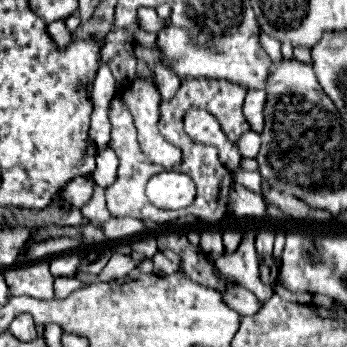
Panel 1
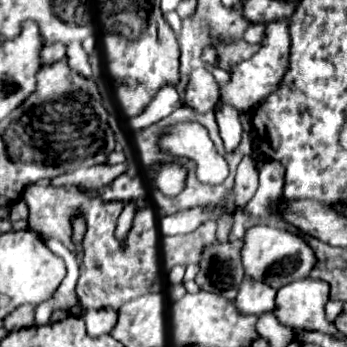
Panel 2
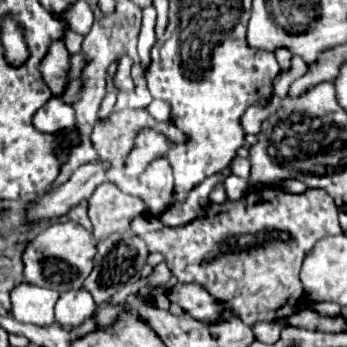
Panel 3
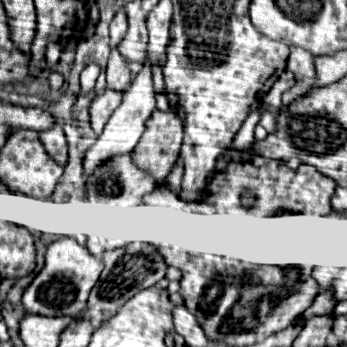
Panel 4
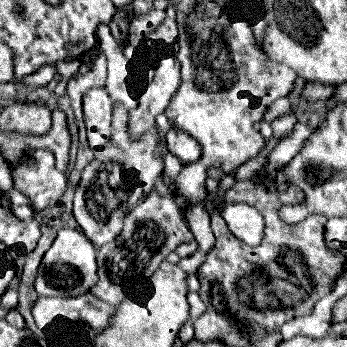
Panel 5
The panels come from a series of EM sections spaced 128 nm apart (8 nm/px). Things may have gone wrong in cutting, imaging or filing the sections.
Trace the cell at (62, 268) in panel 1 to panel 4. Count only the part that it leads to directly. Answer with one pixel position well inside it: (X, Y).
(75, 341)

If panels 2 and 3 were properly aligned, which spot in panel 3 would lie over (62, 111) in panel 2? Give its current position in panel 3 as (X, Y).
(303, 115)

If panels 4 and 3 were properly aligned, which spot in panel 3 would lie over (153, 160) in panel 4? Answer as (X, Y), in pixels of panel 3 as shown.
(151, 178)

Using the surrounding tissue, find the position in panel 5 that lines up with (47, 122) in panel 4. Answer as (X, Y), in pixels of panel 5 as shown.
(46, 129)

